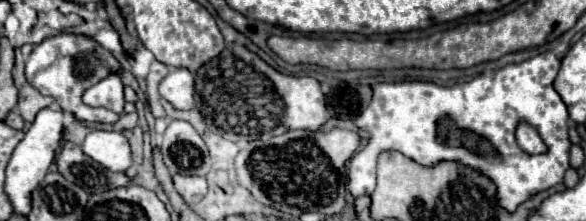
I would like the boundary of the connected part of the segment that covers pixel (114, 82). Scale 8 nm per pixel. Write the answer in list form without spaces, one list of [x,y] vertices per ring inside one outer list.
[[[110,73],[98,85],[90,87],[84,93],[84,103],[92,105],[92,107],[106,107],[116,113],[122,113],[122,107],[124,107],[122,89],[124,89],[124,85],[122,85],[120,77],[116,73]]]

